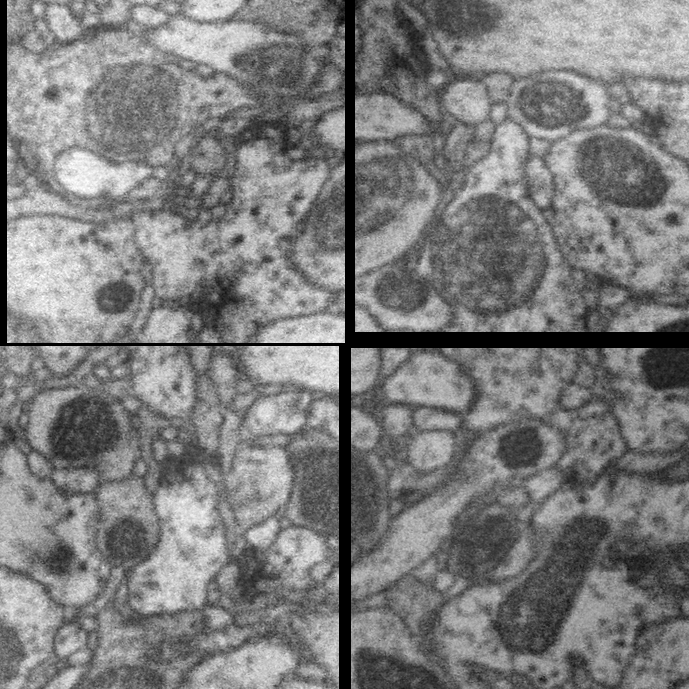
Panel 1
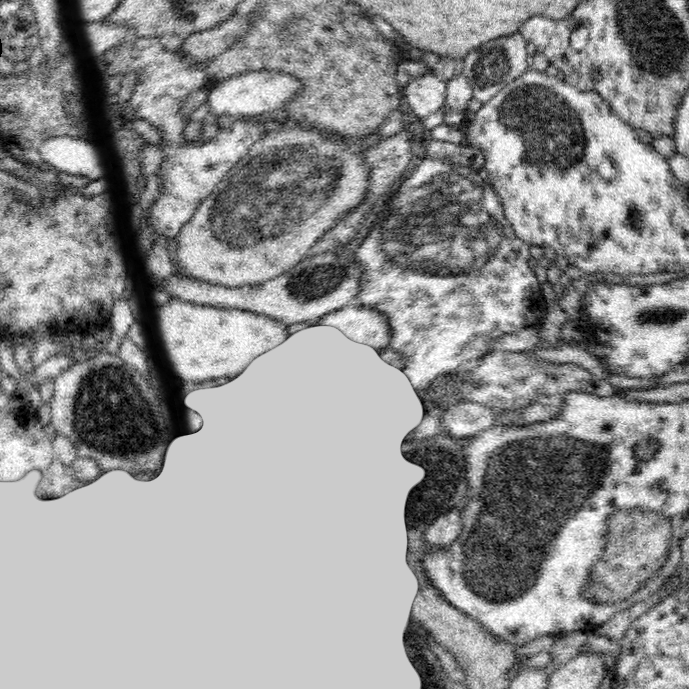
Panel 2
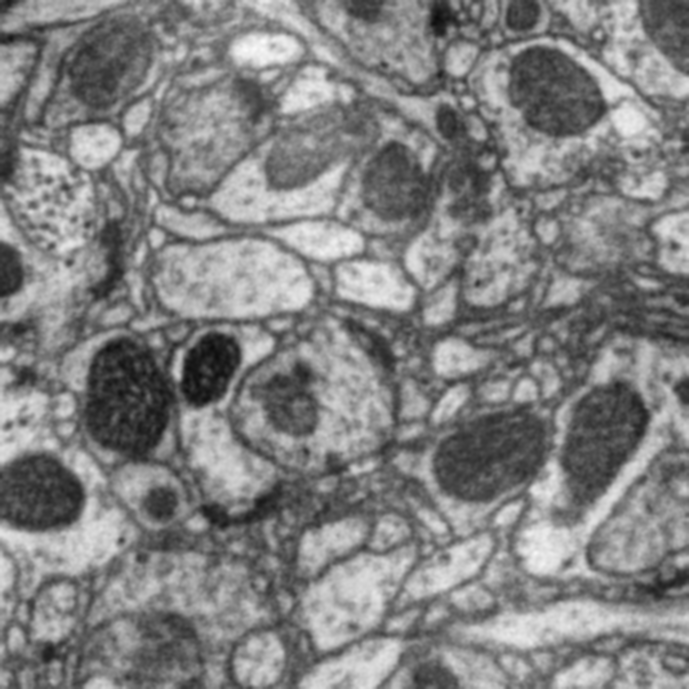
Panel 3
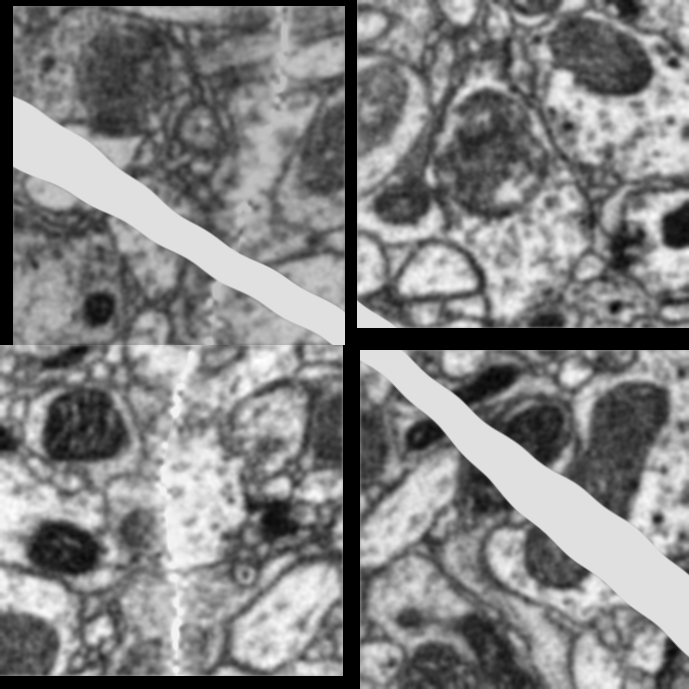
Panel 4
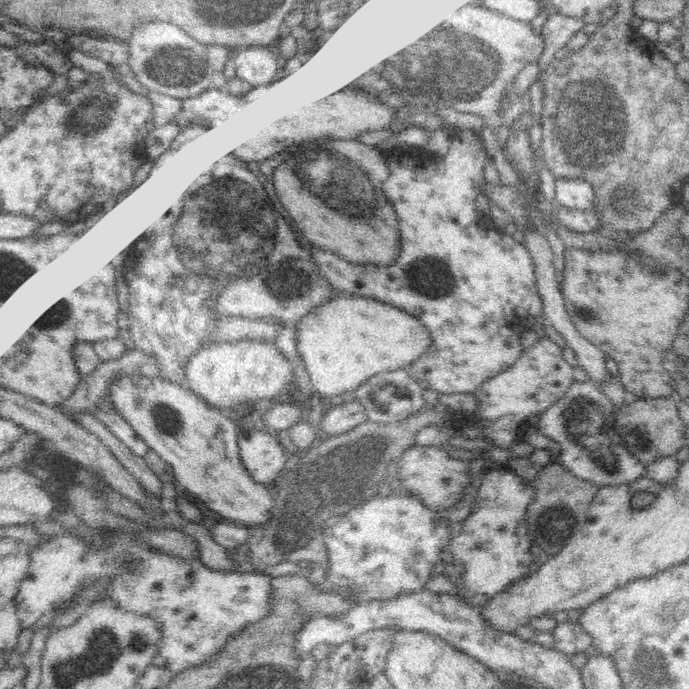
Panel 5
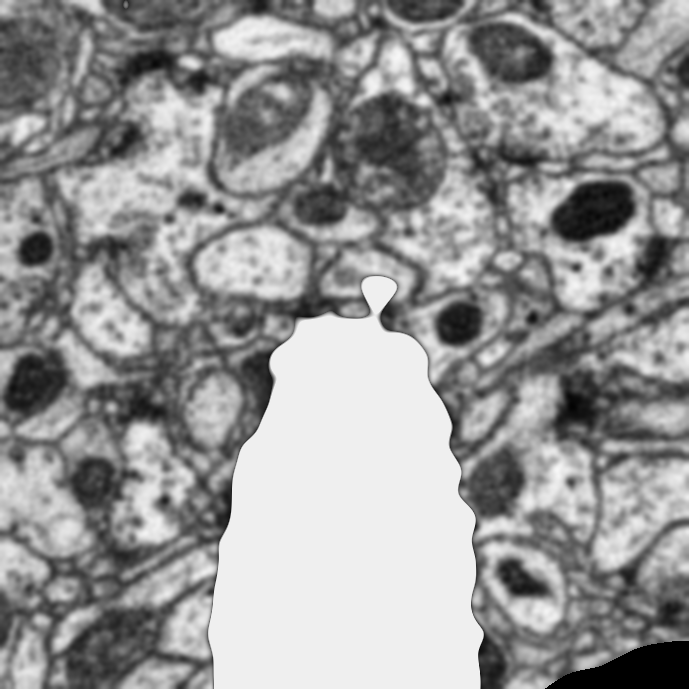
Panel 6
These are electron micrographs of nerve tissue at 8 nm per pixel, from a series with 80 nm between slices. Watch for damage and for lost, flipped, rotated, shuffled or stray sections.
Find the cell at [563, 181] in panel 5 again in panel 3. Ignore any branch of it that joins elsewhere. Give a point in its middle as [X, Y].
[93, 146]

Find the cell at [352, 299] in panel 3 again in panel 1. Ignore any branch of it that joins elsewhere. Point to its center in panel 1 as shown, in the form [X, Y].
[429, 379]

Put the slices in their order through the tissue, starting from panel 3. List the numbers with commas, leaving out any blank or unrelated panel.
3, 2, 4, 1, 6, 5

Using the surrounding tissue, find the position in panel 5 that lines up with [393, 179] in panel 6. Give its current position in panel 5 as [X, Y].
[223, 254]

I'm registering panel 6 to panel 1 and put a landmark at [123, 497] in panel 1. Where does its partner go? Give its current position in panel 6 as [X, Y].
[84, 442]

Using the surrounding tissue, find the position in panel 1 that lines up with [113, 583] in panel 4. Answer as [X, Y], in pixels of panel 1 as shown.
[87, 599]

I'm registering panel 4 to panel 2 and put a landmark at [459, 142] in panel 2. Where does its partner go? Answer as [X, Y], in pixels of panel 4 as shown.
[496, 62]

